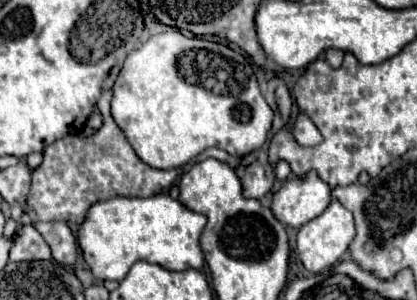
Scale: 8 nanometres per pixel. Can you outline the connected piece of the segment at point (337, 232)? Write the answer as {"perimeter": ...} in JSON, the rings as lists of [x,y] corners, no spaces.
{"perimeter":[[[332,199],[322,215],[300,227],[296,237],[296,253],[308,271],[320,273],[324,269],[330,269],[344,255],[352,239],[354,239],[354,217],[340,201]]]}

